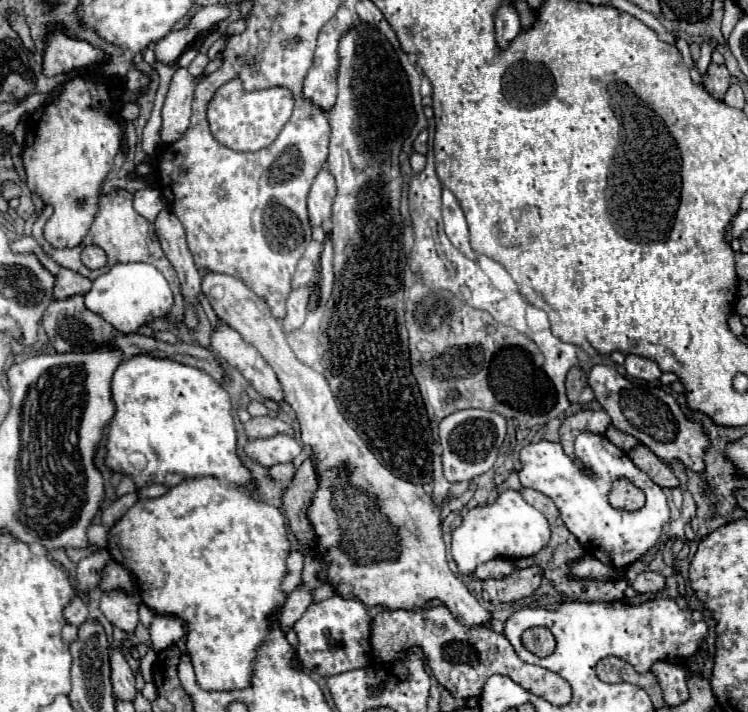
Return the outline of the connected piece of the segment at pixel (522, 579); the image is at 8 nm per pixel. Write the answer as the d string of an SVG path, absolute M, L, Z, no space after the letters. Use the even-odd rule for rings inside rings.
M531 566L523 570L515 570L509 576L503 578L489 578L483 580L482 598L491 604L503 604L503 602L515 602L531 592L535 592L541 584L541 568Z

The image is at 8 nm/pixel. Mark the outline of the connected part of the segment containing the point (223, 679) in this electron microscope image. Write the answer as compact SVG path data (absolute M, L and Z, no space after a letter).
M199 476L199 478L187 478L181 484L169 488L159 498L143 498L135 506L131 506L125 516L109 530L109 554L115 558L115 562L123 564L131 574L135 574L139 592L143 602L155 610L157 614L173 614L185 620L187 624L187 652L191 654L197 682L205 690L235 690L235 688L247 688L251 680L251 662L255 658L255 648L261 644L261 640L267 634L267 618L285 602L285 596L281 592L281 580L285 576L285 558L289 554L289 532L285 526L285 516L279 508L267 504L265 500L259 500L235 486L227 486L227 480L219 480L215 476Z

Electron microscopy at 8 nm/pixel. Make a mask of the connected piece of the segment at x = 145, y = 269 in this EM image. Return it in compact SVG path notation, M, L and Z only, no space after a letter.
M143 262L111 266L109 272L93 280L93 288L85 294L85 306L109 322L119 334L137 334L141 326L147 326L157 318L167 318L173 304L173 292L165 276L155 266Z

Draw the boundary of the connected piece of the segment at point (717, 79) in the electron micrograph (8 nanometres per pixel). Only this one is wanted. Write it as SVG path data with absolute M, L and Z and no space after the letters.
M709 64L707 78L703 78L702 84L711 96L715 96L717 100L723 100L725 92L731 86L731 80L732 76L725 66Z

